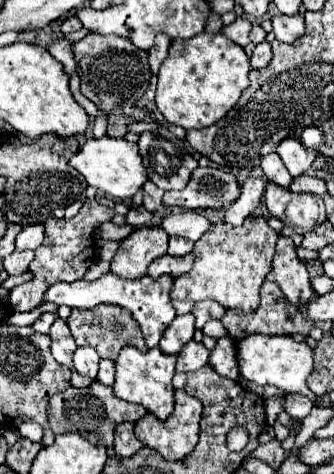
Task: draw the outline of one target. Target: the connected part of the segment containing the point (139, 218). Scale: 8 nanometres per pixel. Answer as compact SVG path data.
M144 206L132 208L132 210L126 214L126 224L130 224L132 228L142 228L142 226L150 224L150 220L152 220L152 212L146 212Z

